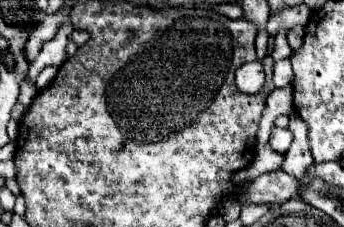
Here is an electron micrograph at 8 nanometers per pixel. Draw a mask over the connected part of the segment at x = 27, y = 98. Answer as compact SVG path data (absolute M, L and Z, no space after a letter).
M25 78L25 81L21 83L21 91L18 102L28 107L32 103L36 94L37 89L35 84L29 83L29 81L27 81L27 78Z

